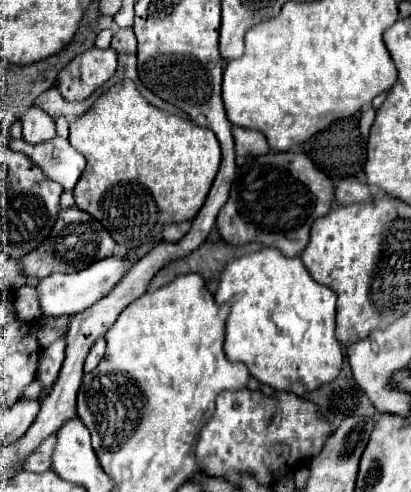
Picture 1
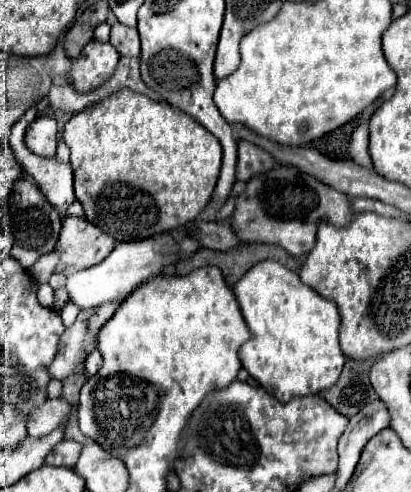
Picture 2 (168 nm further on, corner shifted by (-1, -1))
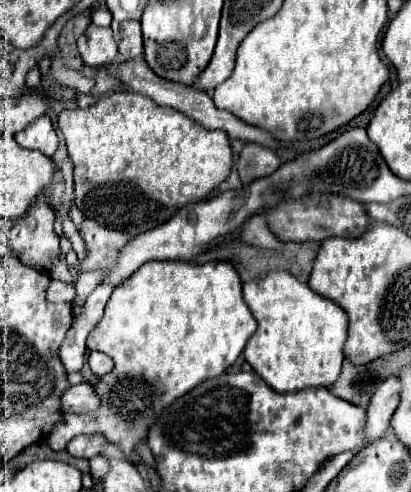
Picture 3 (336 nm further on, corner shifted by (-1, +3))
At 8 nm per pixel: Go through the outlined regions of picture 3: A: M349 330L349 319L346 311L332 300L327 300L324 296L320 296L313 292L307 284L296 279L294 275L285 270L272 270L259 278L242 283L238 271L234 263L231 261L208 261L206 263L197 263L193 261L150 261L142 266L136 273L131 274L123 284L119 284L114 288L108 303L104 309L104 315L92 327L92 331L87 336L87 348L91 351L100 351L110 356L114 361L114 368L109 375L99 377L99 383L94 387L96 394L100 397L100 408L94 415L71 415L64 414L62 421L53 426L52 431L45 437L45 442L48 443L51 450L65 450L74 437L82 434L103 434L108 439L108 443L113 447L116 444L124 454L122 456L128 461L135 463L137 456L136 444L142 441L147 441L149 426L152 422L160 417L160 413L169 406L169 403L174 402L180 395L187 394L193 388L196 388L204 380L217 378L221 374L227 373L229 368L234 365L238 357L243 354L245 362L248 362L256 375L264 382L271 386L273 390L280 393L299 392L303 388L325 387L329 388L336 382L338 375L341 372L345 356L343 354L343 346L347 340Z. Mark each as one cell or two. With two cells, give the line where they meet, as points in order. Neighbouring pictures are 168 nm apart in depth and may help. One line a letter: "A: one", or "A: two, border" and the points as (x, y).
A: two, border (243, 283), (242, 297), (256, 323), (256, 328), (243, 347), (243, 353)

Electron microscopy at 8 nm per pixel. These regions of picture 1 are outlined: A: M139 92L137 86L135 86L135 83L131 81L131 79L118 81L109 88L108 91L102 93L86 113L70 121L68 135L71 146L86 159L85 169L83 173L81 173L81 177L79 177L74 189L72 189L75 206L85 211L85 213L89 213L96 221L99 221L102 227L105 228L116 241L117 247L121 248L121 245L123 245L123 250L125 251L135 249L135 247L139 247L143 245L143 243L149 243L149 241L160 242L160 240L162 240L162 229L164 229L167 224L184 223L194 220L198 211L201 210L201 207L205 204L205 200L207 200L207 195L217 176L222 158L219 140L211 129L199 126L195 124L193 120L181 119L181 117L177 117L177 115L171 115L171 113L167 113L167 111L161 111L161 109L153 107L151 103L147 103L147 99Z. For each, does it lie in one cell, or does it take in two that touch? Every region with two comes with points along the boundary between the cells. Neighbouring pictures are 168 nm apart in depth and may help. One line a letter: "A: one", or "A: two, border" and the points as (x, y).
A: one

